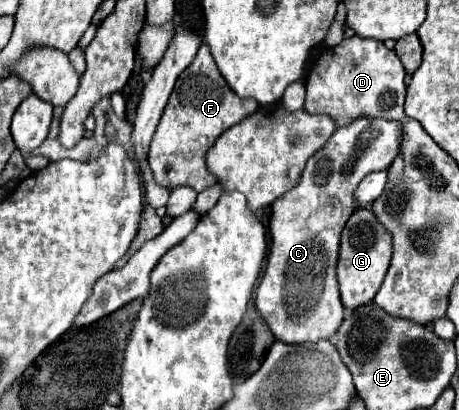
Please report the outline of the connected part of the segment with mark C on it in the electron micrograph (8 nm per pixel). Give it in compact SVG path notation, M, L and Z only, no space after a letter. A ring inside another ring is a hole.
M359 117L347 127L337 127L329 137L327 145L319 149L313 157L309 157L307 167L301 175L299 185L295 185L289 193L279 197L273 203L273 213L269 219L271 233L271 251L267 257L265 275L257 287L255 305L269 329L273 331L277 341L283 343L317 343L321 339L333 339L341 321L343 321L343 305L339 299L339 285L335 277L335 267L339 259L339 239L347 219L357 209L355 189L361 179L373 171L389 169L393 159L399 155L403 143L403 123Z

